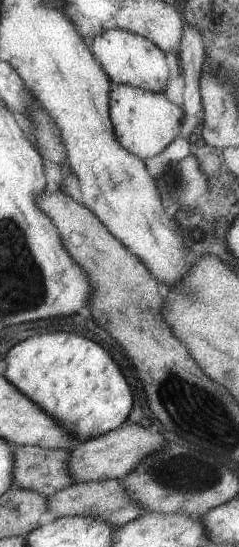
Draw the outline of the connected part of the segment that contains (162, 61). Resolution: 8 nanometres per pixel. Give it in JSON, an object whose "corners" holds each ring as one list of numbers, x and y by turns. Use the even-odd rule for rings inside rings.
{"corners":[[114,28,103,30,102,34,98,34,91,41,90,47,103,65,103,69,117,85,135,86,150,92,165,92,170,78,170,66,164,51,151,40,140,34]]}

